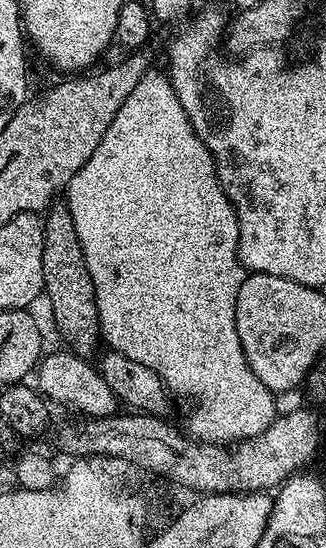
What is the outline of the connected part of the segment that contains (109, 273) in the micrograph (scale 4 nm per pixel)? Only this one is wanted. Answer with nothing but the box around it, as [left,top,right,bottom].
[64,68,275,443]

